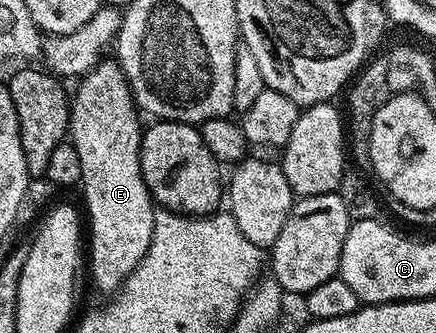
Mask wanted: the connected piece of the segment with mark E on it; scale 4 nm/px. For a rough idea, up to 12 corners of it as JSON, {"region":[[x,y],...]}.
{"region":[[118,60],[70,102],[91,281],[111,295],[149,251],[141,113]]}

